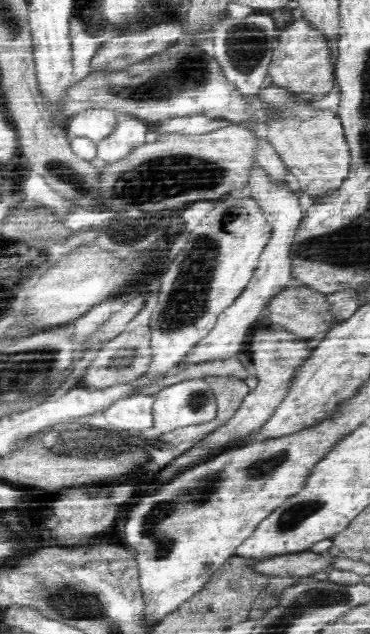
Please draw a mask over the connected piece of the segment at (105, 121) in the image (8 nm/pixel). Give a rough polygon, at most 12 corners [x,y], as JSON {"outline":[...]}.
{"outline":[[89,108],[69,119],[69,132],[98,143],[117,124],[117,114]]}

